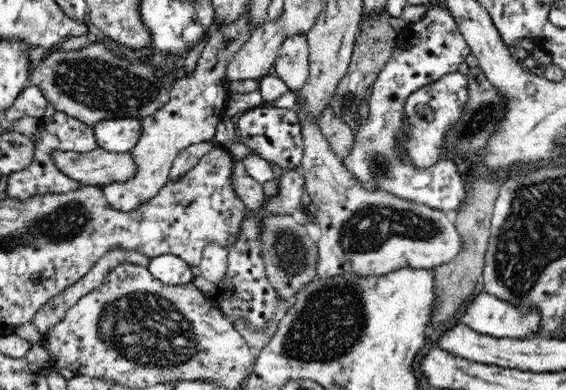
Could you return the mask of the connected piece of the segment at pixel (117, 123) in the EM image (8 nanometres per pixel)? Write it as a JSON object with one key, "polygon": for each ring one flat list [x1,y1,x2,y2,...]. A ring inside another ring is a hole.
{"polygon":[[134,117,115,118,97,122,94,135,98,146,108,152,131,151,142,134,142,123]]}

